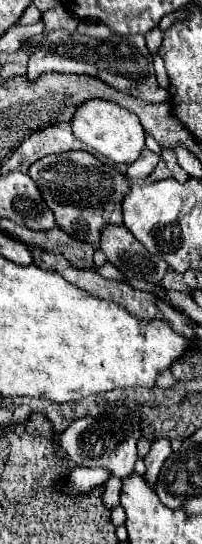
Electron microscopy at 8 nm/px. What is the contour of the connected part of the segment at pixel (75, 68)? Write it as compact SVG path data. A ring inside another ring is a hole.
M51 31L49 35L35 35L25 39L33 47L33 55L29 57L29 75L27 79L35 83L43 73L59 71L59 73L77 73L77 75L91 75L107 85L135 95L145 103L167 103L169 91L161 89L155 81L153 71L153 57L145 47L143 35L111 35L109 39L93 39L83 37L79 33L67 33L67 31Z

